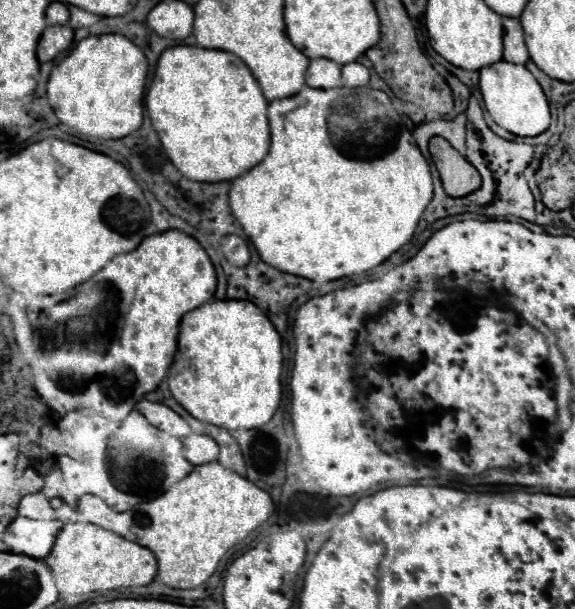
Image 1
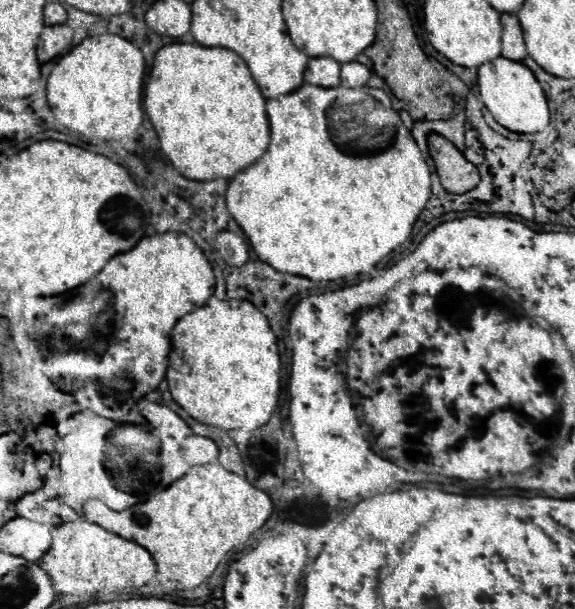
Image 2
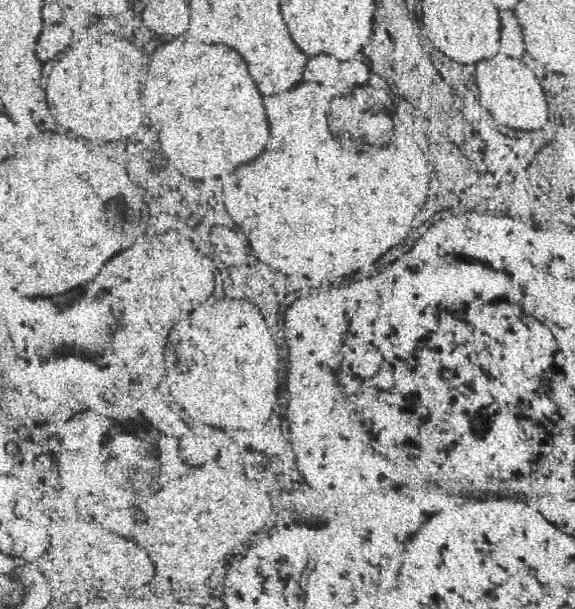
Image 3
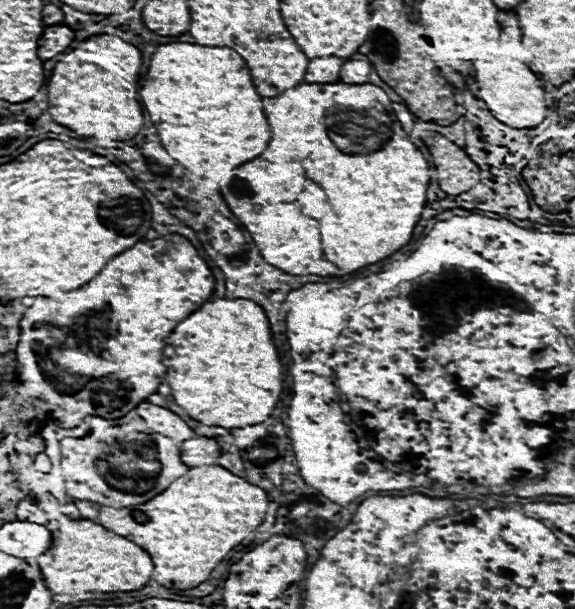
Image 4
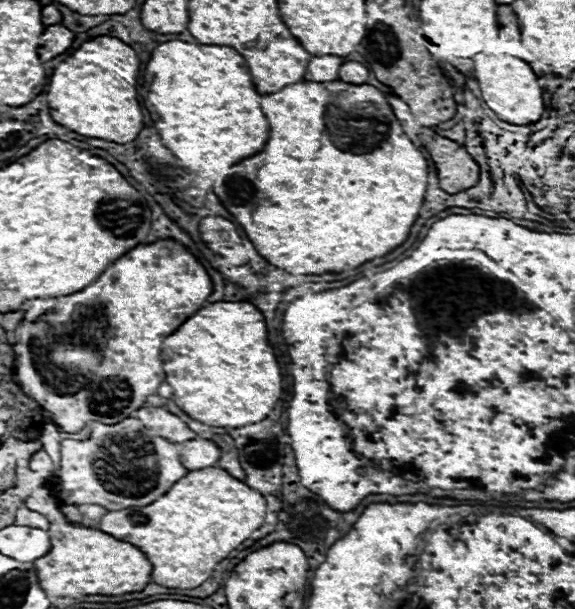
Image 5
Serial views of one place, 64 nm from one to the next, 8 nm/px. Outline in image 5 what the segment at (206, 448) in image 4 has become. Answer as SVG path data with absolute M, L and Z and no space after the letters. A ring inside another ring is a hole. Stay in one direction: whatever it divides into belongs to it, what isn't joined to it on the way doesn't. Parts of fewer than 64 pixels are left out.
M194 438L188 440L180 452L180 460L188 470L200 470L214 466L220 458L220 450L212 440L204 438Z

